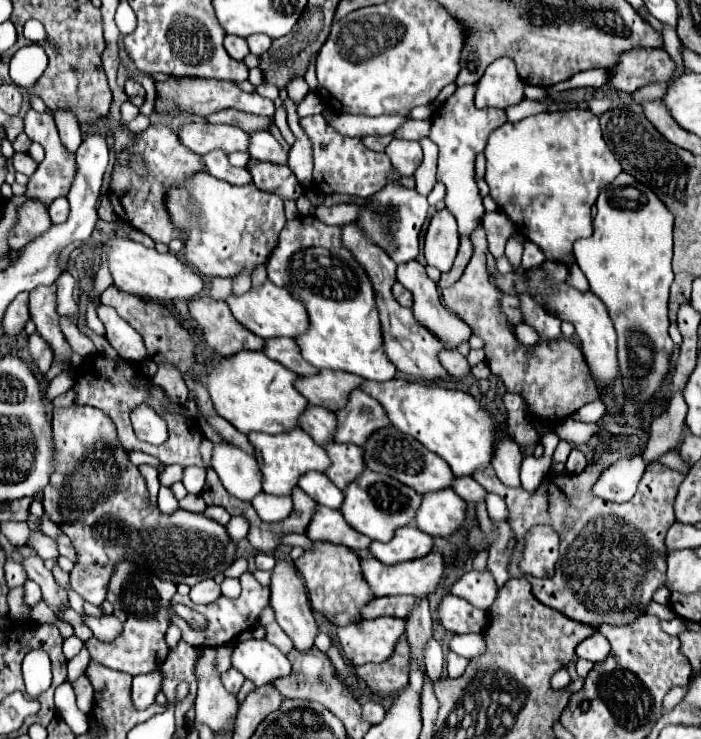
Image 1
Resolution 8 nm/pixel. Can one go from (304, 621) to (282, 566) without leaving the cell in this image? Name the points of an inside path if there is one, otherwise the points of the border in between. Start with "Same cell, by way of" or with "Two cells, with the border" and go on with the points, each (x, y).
Same cell, by way of (301, 621)

